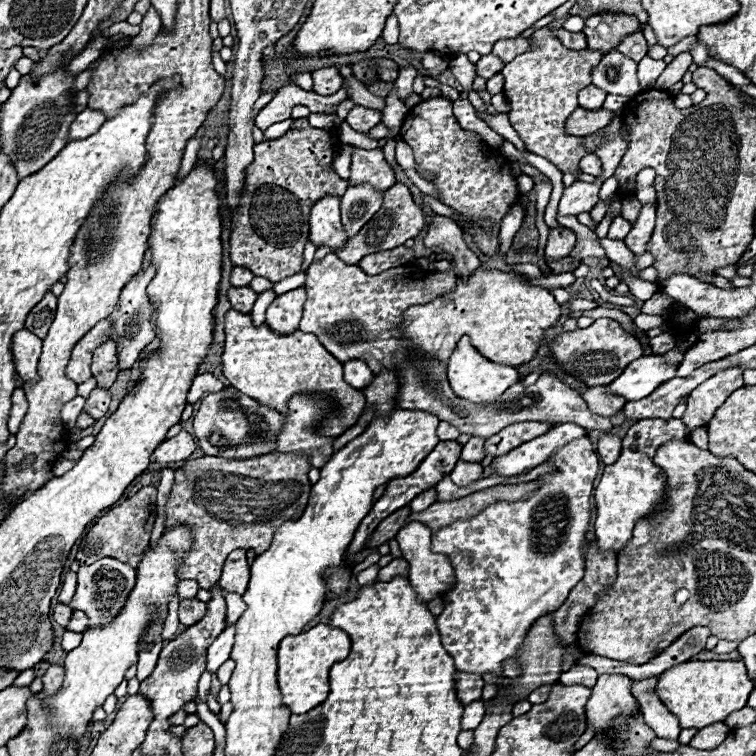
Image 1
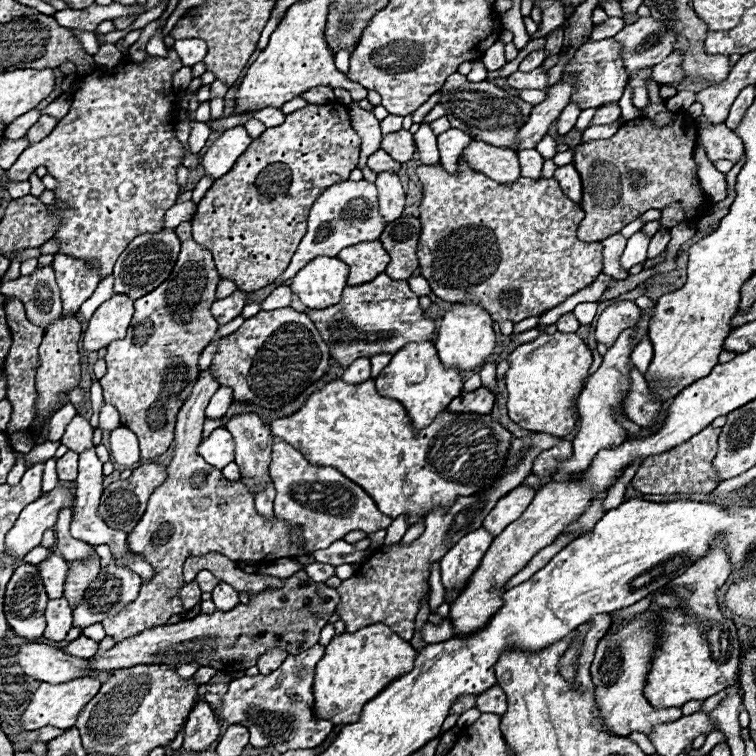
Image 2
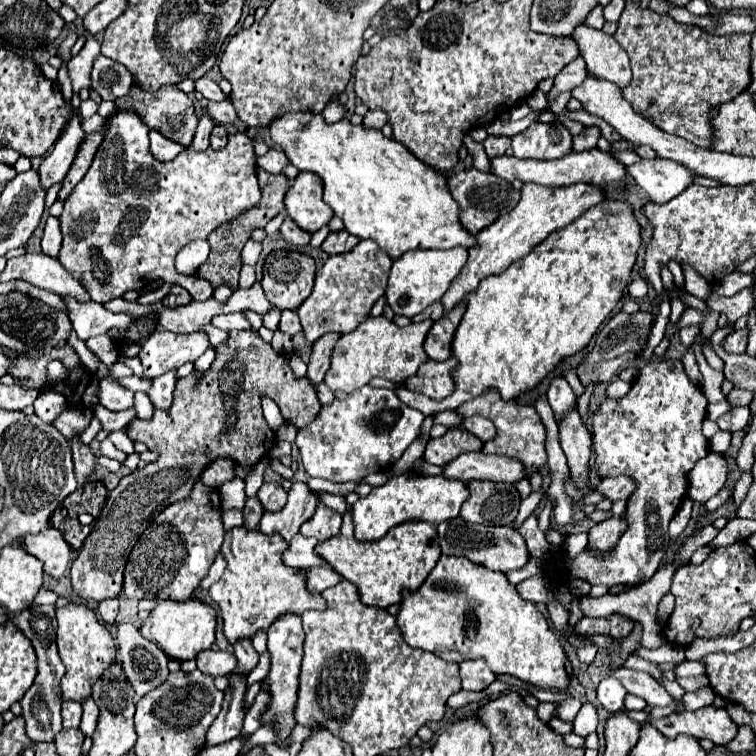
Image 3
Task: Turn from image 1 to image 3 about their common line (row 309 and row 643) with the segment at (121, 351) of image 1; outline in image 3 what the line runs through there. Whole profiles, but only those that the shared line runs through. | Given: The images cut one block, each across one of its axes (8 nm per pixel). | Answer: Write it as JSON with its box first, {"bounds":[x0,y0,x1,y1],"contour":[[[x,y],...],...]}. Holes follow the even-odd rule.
{"bounds":[116,624,168,698],"contour":[[[118,624],[116,644],[118,660],[128,684],[136,690],[136,698],[142,698],[148,690],[154,690],[168,678],[168,656],[160,652],[156,644],[142,638],[134,624]]]}

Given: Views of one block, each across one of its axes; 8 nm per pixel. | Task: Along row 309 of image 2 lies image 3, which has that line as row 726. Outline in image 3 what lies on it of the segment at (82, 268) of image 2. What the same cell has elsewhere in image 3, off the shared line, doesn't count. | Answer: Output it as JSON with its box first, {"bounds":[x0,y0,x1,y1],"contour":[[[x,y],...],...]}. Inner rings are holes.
{"bounds":[62,702,82,730],"contour":[[[62,702],[62,720],[64,720],[64,730],[78,728],[82,722],[80,702]]]}

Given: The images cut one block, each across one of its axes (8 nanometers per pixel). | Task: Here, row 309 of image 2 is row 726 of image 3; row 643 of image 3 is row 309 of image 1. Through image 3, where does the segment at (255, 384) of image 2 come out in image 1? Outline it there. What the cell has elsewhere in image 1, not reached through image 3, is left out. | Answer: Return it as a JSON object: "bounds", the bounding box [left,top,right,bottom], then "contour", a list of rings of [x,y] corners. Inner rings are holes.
{"bounds":[266,286,306,334],"contour":[[[304,286],[276,296],[276,300],[268,306],[266,324],[272,326],[274,332],[280,332],[280,334],[294,332],[298,328],[300,318],[302,318],[304,300],[306,300],[306,288]]]}

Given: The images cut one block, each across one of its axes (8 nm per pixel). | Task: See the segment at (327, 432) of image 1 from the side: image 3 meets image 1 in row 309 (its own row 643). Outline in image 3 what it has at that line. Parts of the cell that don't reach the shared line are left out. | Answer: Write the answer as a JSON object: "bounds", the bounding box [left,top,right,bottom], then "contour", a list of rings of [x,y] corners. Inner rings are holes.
{"bounds":[210,526,326,644],"contour":[[[238,526],[226,532],[222,554],[226,570],[218,584],[210,588],[210,598],[220,606],[224,618],[224,634],[230,644],[240,638],[252,638],[258,630],[266,630],[278,616],[286,612],[302,614],[304,610],[324,610],[326,602],[322,594],[312,594],[306,586],[306,570],[290,568],[284,564],[282,554],[288,544],[280,534],[260,534],[260,530],[248,530]]]}

